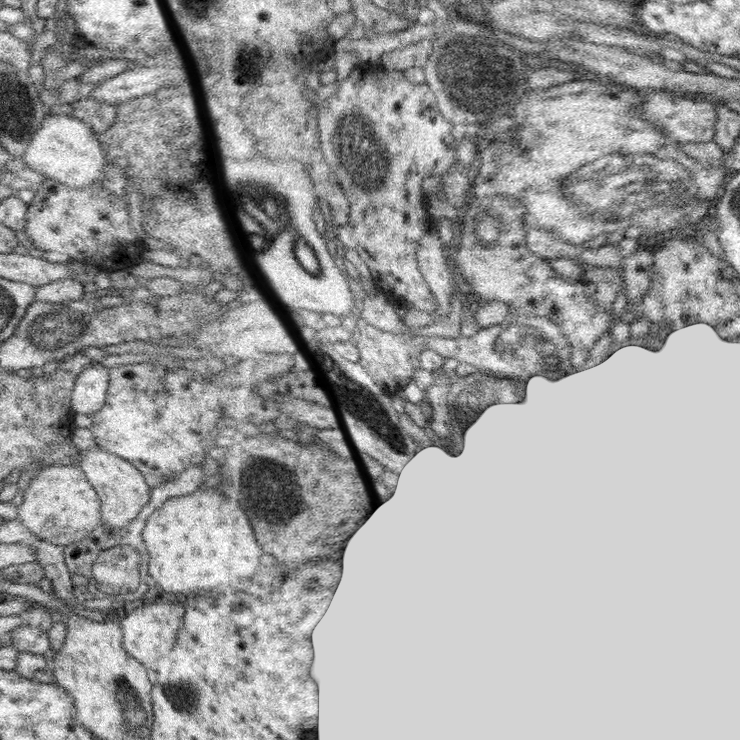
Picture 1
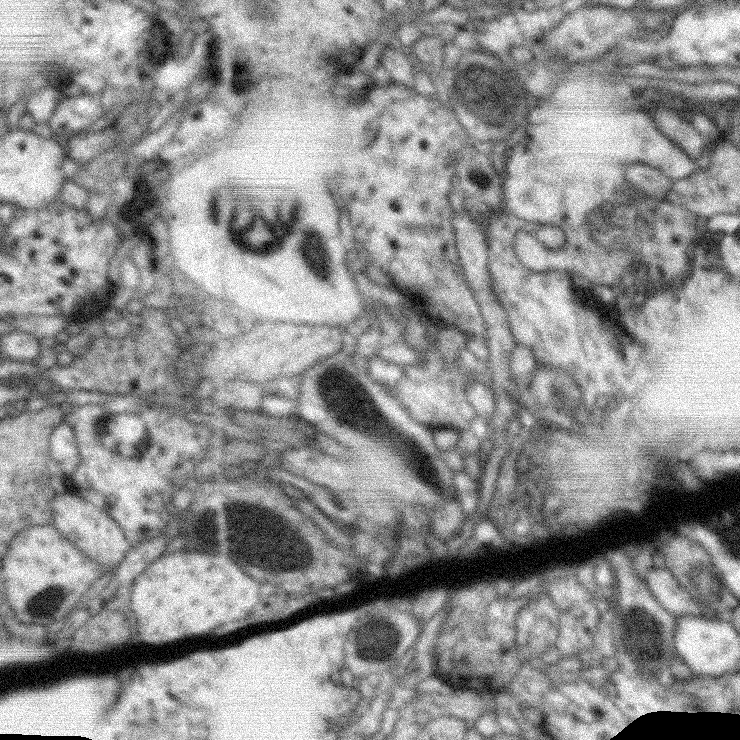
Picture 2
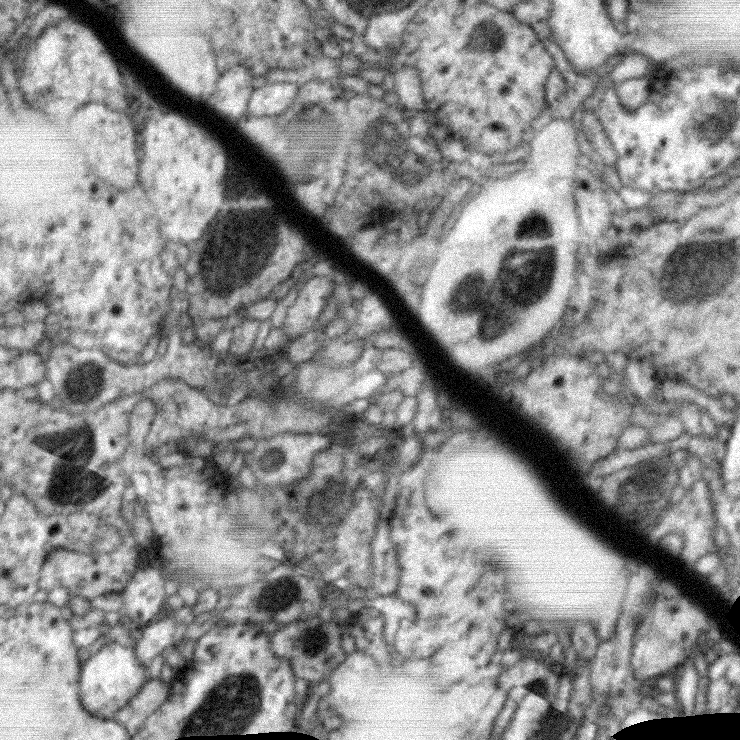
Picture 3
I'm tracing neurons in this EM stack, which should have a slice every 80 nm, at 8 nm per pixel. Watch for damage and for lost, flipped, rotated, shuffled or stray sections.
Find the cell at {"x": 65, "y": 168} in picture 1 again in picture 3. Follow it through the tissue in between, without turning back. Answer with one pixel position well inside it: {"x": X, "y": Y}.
{"x": 578, "y": 23}

